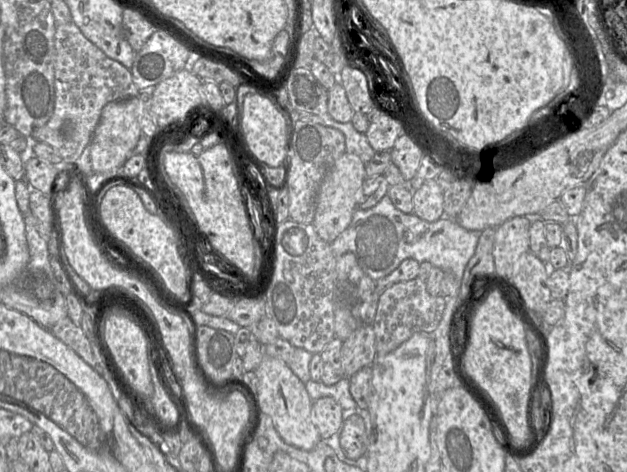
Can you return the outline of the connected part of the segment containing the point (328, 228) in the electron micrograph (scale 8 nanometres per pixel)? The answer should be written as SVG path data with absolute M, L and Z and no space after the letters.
M345 152L325 176L317 197L317 208L313 225L318 235L332 243L351 223L358 209L363 182L367 177L366 164L355 154Z

